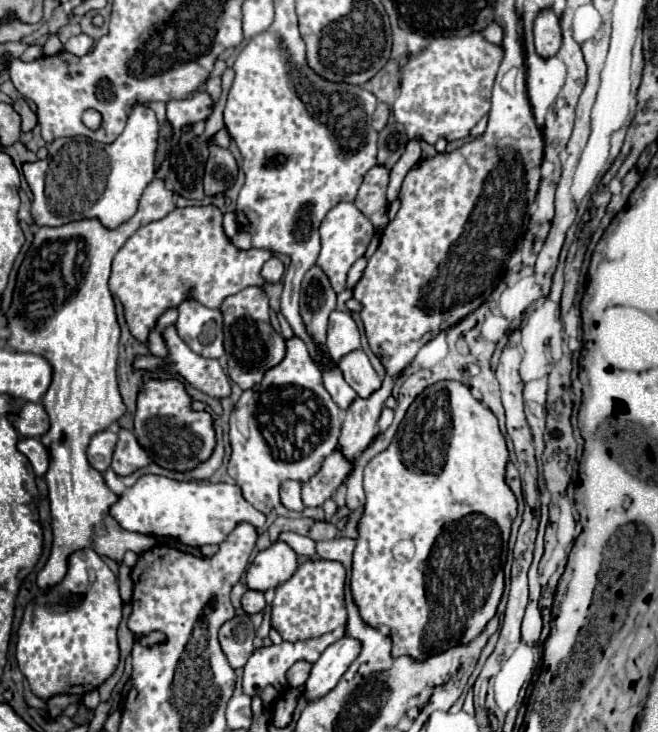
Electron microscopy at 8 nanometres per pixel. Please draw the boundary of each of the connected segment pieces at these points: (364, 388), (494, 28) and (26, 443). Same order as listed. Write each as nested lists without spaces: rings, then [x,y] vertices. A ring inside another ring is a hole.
[[[362,348],[348,352],[340,362],[338,362],[340,370],[344,372],[346,382],[356,390],[356,394],[360,398],[368,398],[374,390],[378,390],[380,386],[380,376],[376,374],[376,370],[372,368],[366,352]]]
[[[492,22],[484,32],[484,38],[488,40],[488,42],[494,42],[494,44],[502,44],[502,28],[496,24],[496,22]]]
[[[22,438],[18,442],[18,450],[30,460],[36,476],[44,476],[48,470],[48,450],[42,446],[38,438]]]

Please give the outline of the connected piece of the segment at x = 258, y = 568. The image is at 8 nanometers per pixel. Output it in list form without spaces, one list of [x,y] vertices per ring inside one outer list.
[[[274,542],[270,548],[260,550],[246,572],[246,586],[250,590],[266,592],[280,586],[298,568],[294,550],[284,542]]]

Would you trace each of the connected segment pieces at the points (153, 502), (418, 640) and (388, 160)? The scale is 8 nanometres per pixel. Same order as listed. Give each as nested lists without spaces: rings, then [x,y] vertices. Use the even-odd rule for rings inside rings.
[[[144,474],[134,486],[126,488],[116,504],[110,506],[110,516],[128,532],[174,538],[192,548],[220,544],[238,522],[250,522],[258,530],[264,526],[264,514],[244,500],[242,490],[236,484],[174,480],[158,474]]]
[[[442,380],[418,394],[418,398],[410,404],[392,444],[378,456],[374,456],[368,466],[364,468],[364,492],[366,492],[366,504],[364,504],[364,516],[360,520],[360,534],[358,534],[358,544],[354,550],[354,564],[352,564],[352,592],[358,602],[358,610],[370,626],[384,628],[390,638],[392,638],[392,654],[402,656],[410,654],[412,658],[428,658],[430,654],[438,654],[442,650],[448,650],[450,646],[466,644],[474,640],[480,632],[482,626],[496,614],[496,606],[500,602],[502,590],[504,590],[504,562],[508,556],[508,538],[510,538],[510,526],[512,520],[516,518],[516,498],[512,490],[504,482],[504,472],[506,472],[506,462],[508,462],[508,450],[504,436],[498,428],[496,416],[472,396],[470,388],[464,386],[462,382],[456,380]],[[402,540],[410,540],[414,544],[414,556],[406,562],[398,562],[394,558],[394,546]]]
[[[388,124],[378,136],[378,166],[392,168],[406,148],[406,132],[402,124]]]

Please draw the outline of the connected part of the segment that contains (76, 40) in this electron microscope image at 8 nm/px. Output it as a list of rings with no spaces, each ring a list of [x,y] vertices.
[[[78,34],[78,36],[72,36],[72,38],[64,44],[64,48],[66,48],[70,54],[84,56],[84,54],[92,48],[92,44],[94,44],[94,40],[92,40],[90,36],[86,36],[86,34]]]

